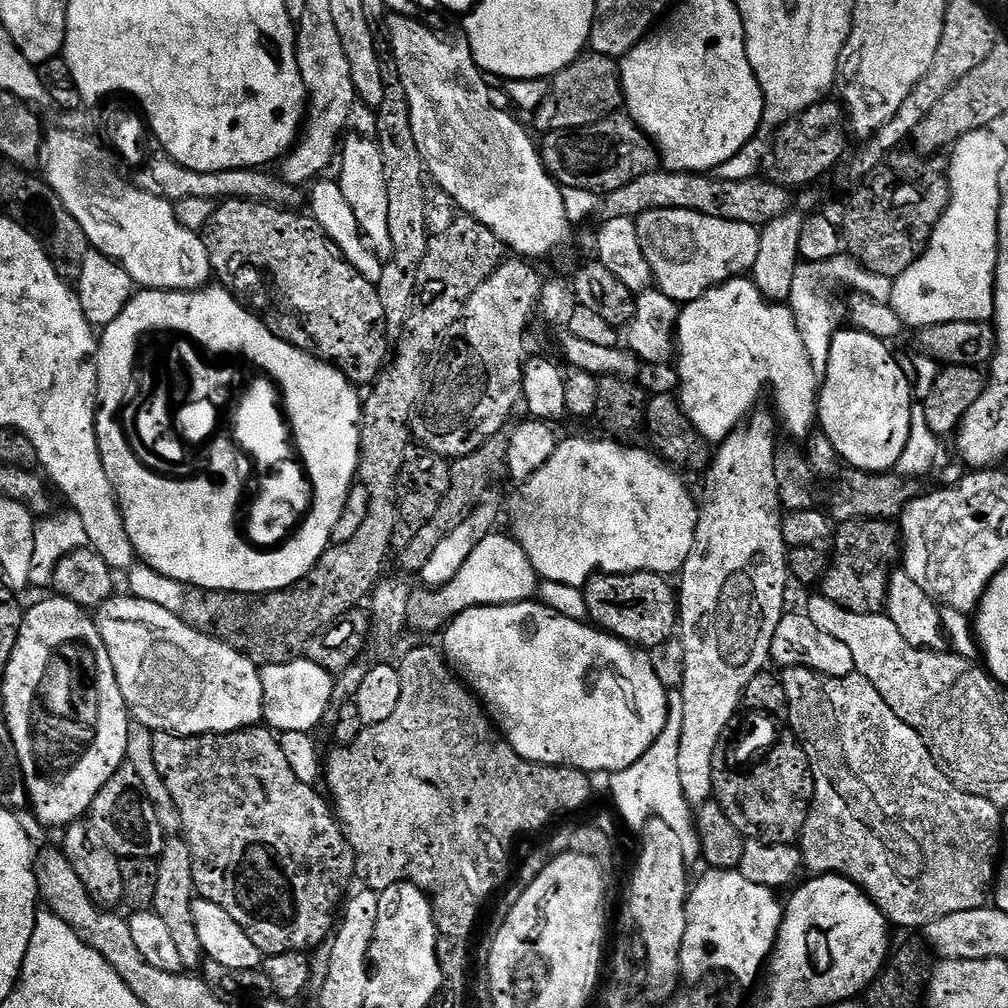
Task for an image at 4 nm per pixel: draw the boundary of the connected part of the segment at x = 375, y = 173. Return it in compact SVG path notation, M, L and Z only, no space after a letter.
M352 136L347 140L348 137L343 141L342 155L338 160L338 168L340 164L338 183L342 194L346 194L346 202L350 202L350 207L354 210L354 218L358 218L358 226L368 245L372 247L372 253L378 259L386 261L392 253L390 198L386 198L386 174L380 146L375 139L367 140L364 136Z

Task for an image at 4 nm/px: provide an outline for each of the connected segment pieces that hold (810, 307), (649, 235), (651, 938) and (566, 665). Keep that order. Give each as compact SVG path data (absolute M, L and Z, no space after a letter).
M841 254L830 258L825 264L805 263L797 268L794 274L794 290L790 307L796 319L798 334L802 334L802 342L806 342L806 354L810 354L810 362L817 374L822 374L828 369L828 347L832 345L834 335L832 308L820 297L820 292L816 289L816 283L819 282L820 276L824 280L830 279L831 276L837 276L848 287L848 290L866 294L879 304L889 303L892 298L892 280L882 274L874 274L870 270L866 270L850 254Z
M646 210L635 221L655 287L680 306L702 298L714 286L751 273L758 259L760 228L755 224L726 222L694 210Z
M655 818L643 825L644 845L628 884L628 913L646 946L648 979L646 993L652 1000L664 1000L678 985L680 951L686 934L686 905L690 891L689 861L682 854L682 842L666 822Z
M531 599L521 604L499 604L498 606L471 608L462 614L453 616L451 620L447 621L444 630L442 652L448 664L454 669L456 676L482 701L483 707L500 735L508 740L517 754L530 763L577 768L579 772L589 774L621 772L630 766L634 766L634 762L638 762L638 758L642 758L642 754L646 754L646 750L650 750L650 746L654 744L658 734L662 734L662 730L666 726L669 689L664 688L659 674L656 673L655 666L648 661L649 653L633 648L626 641L610 635L610 633L593 626L591 623L564 617L552 608L548 608L544 603Z

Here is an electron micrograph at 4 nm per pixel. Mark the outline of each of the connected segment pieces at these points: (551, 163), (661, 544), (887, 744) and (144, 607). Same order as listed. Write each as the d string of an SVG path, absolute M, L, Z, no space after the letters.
M624 114L610 116L602 122L585 128L549 132L543 140L539 145L540 159L544 162L544 169L562 189L573 188L597 194L613 192L618 190L618 186L626 186L626 182L634 182L634 178L642 178L642 174L650 174L658 168L658 153L652 139Z
M601 438L602 440L564 440L561 439L559 443L556 445L556 449L554 450L554 454L551 456L548 461L540 467L537 472L530 479L523 481L519 485L520 488L516 492L516 497L513 498L512 501L508 504L508 516L512 519L512 529L510 529L511 535L519 542L522 546L522 550L526 554L526 558L530 558L530 562L534 566L534 570L536 571L537 577L541 581L549 580L550 582L558 582L565 583L566 586L572 586L576 588L583 589L584 585L588 583L589 580L592 579L593 576L597 574L615 574L618 572L659 572L661 576L668 578L672 575L679 573L680 569L684 567L684 563L686 562L686 558L690 558L690 546L694 546L694 534L696 533L696 523L698 522L698 518L700 517L698 511L697 501L694 499L692 501L692 496L688 493L688 488L684 485L684 480L679 476L681 473L677 471L673 465L665 462L659 455L656 455L653 451L647 450L646 452L642 448L630 448L634 446L625 446L620 442L613 442L608 438Z
M786 668L783 669L782 679L786 698L788 699L788 714L786 723L789 724L791 735L799 740L804 752L808 756L808 761L812 763L812 781L814 782L814 794L812 795L812 807L808 814L808 820L804 823L804 830L800 833L798 841L799 850L803 856L803 867L812 874L831 874L833 876L845 876L850 882L854 882L869 898L878 906L880 913L888 919L889 925L900 928L916 928L923 930L930 922L938 918L946 918L946 914L958 914L962 910L974 910L983 908L989 903L990 893L993 891L993 881L998 876L998 859L996 851L1000 848L1000 827L1004 820L1002 810L994 802L986 798L972 796L968 792L962 791L946 774L942 774L936 759L930 754L926 742L858 674L834 678L833 676L823 676L821 672L815 672L809 668Z
M131 594L113 595L112 599L95 609L94 619L98 626L98 634L102 634L102 642L106 642L106 650L110 654L110 662L114 662L114 674L118 678L118 686L122 690L122 698L128 703L129 713L134 717L135 723L144 724L151 728L153 733L172 732L175 736L205 736L211 732L237 732L243 728L259 725L264 719L264 695L262 694L262 678L260 668L250 658L238 654L230 646L186 626L180 621L177 613L162 610L162 606L154 606L154 602L146 602L142 598Z

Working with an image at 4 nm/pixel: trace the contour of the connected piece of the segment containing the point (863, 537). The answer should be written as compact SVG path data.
M843 521L834 532L834 551L824 573L822 594L854 614L883 613L884 599L888 597L888 577L894 571L895 560L897 563L898 532L889 521Z

